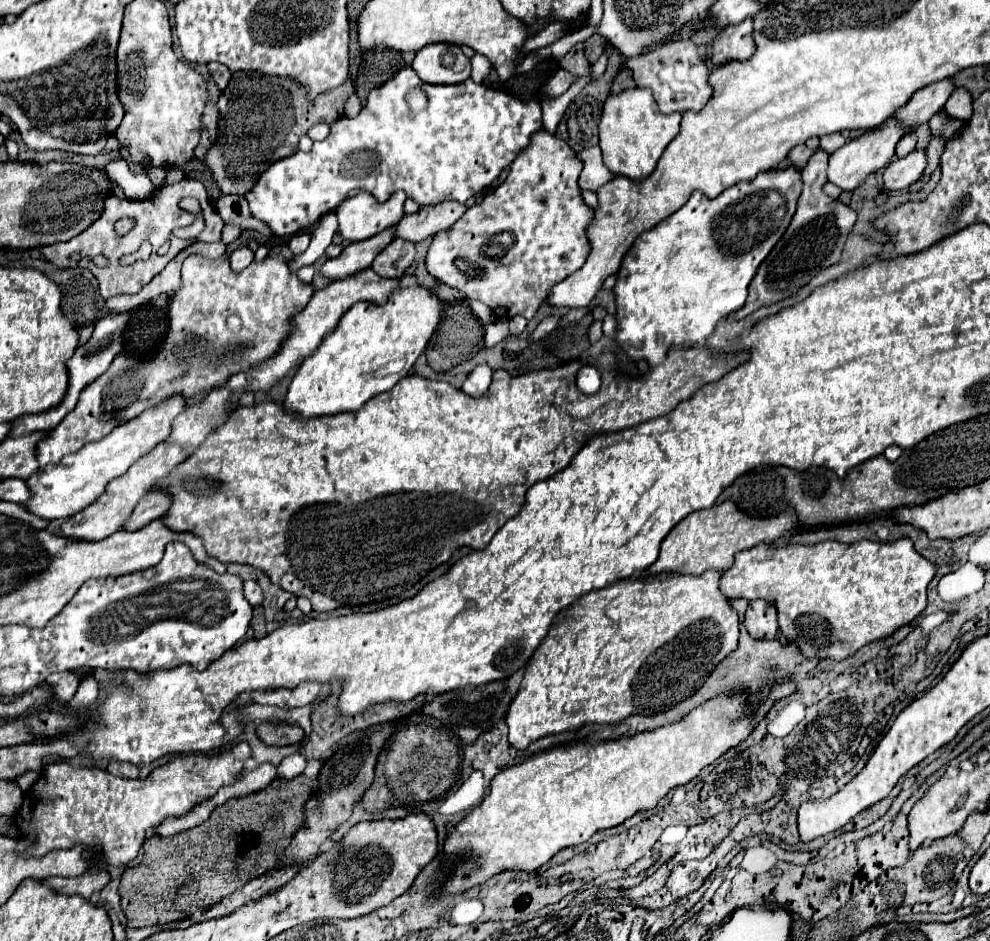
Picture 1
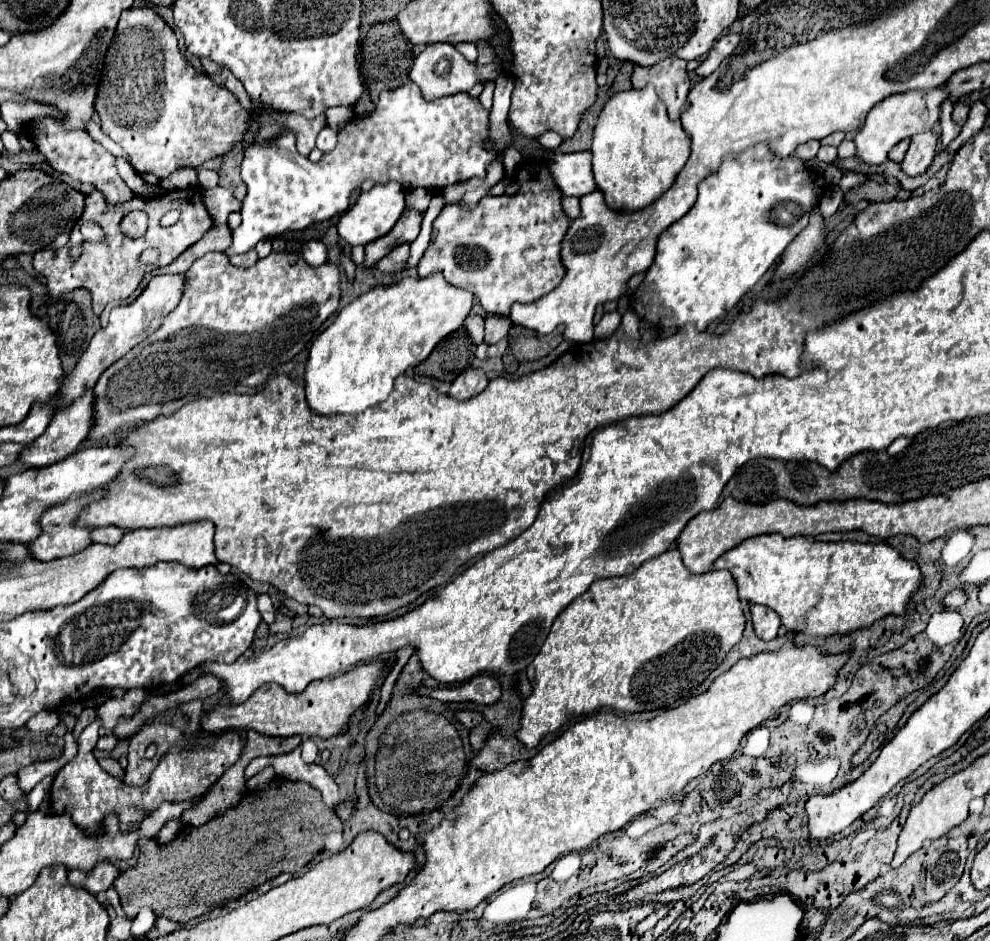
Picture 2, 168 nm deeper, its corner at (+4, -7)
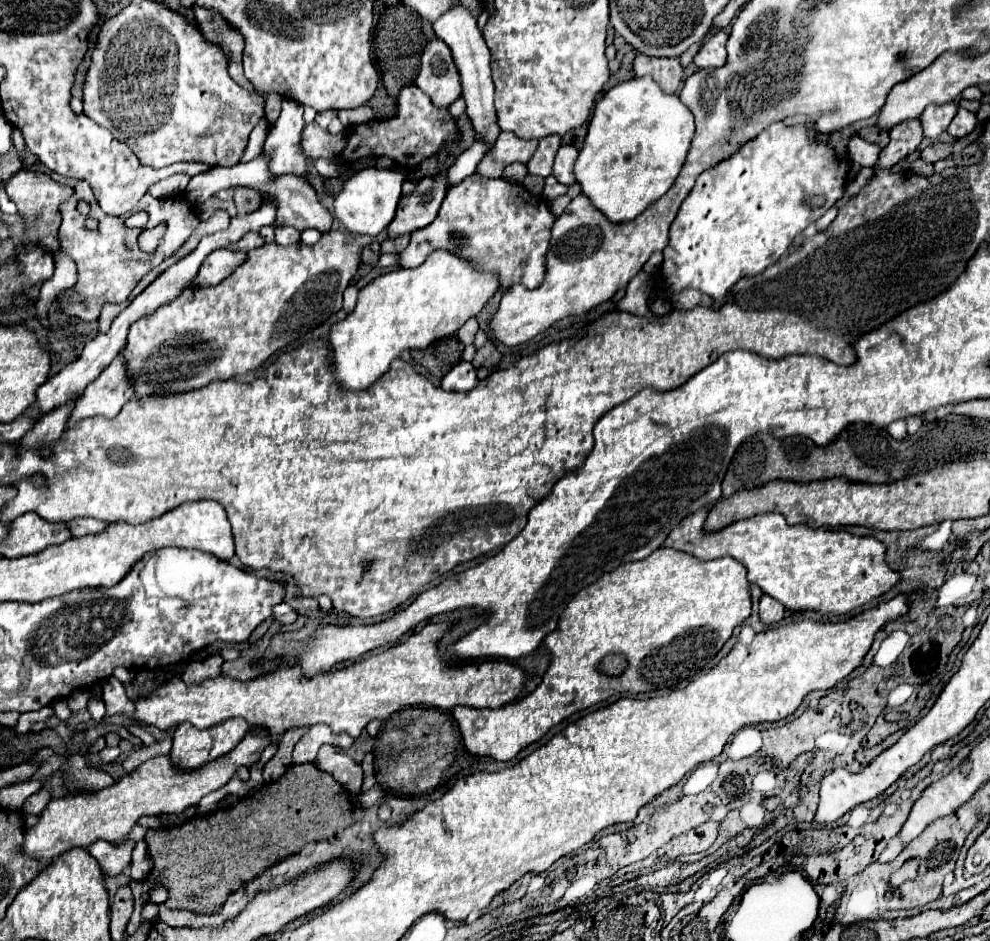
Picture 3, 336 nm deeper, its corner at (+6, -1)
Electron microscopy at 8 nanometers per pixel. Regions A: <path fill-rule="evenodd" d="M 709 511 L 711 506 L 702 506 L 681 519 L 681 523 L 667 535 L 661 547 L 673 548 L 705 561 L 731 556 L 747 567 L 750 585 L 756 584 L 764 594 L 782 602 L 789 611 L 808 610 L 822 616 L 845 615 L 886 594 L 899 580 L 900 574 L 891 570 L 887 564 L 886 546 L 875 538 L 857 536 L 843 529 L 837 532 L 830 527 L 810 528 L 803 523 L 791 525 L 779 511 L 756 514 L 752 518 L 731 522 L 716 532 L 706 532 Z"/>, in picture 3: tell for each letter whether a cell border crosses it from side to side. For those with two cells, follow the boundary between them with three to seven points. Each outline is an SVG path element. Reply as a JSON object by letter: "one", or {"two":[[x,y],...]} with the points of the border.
{"A":"one"}

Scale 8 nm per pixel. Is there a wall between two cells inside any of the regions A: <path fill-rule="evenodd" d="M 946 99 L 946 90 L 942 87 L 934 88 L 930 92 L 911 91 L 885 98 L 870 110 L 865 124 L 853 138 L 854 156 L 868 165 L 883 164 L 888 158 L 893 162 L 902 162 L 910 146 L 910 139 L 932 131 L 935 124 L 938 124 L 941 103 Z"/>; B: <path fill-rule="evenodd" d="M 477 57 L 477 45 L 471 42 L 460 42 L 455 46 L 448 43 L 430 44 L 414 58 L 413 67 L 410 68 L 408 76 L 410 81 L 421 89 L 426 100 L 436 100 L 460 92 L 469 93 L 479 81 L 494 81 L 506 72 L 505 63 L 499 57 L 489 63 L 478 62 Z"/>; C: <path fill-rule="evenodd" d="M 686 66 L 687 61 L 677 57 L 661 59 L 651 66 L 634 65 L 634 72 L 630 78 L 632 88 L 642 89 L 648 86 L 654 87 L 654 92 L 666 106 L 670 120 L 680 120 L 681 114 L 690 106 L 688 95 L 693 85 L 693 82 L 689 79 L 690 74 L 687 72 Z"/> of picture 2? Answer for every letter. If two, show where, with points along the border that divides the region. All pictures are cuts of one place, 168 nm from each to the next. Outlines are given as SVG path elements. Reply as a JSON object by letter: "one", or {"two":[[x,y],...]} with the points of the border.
{"A":{"two":[[909,139],[906,138],[897,143],[888,152],[888,157]]},"B":{"two":[[455,46],[469,61],[477,61]]},"C":"one"}

